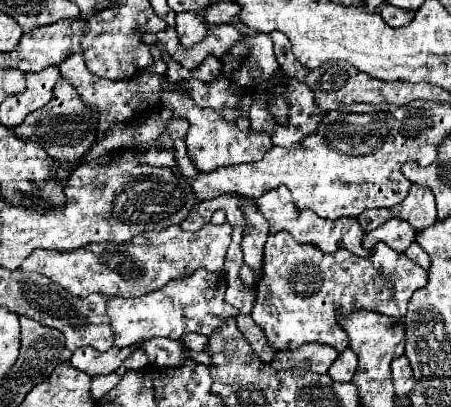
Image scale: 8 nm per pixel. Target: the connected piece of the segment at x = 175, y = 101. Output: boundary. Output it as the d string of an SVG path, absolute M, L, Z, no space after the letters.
M165 89L161 93L161 101L163 105L173 109L173 115L179 119L187 119L191 123L189 133L187 133L187 151L191 161L195 163L195 167L199 171L213 171L215 167L221 165L233 165L233 163L241 163L241 161L259 161L271 147L271 137L263 131L253 133L251 131L251 121L249 121L249 107L253 103L254 90L244 89L241 93L241 115L235 121L227 121L221 113L213 111L213 109L203 109L197 107L195 101L191 99L189 93L185 93L183 89L177 91L169 91Z

